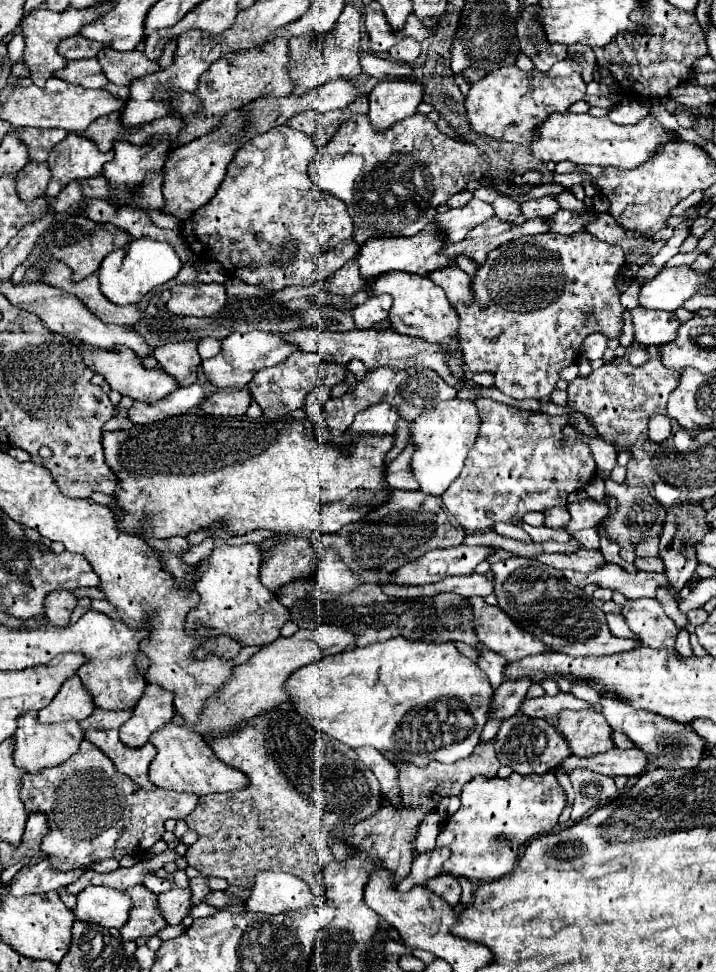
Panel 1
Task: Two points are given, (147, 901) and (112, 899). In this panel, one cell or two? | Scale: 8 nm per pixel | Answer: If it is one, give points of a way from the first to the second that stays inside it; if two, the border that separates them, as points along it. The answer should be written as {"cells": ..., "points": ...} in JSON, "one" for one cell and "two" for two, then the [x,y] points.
{"cells":"two","points":[[120,929],[128,921],[132,908],[135,908],[135,901],[132,900],[132,897],[126,891]]}

